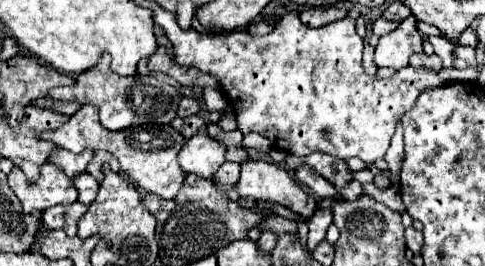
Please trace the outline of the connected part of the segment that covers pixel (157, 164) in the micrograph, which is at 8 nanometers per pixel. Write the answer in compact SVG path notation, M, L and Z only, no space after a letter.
M84 105L78 113L70 117L70 121L60 127L60 131L44 131L44 139L52 139L58 147L68 149L72 153L82 153L84 149L94 151L110 151L122 165L122 171L130 175L140 189L148 193L156 193L162 199L174 199L180 187L184 185L186 173L178 163L178 153L184 147L186 139L172 127L172 125L148 125L138 129L124 129L124 131L110 131L100 125L98 107Z

